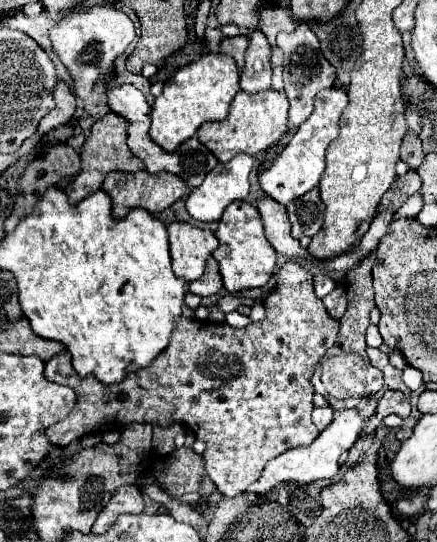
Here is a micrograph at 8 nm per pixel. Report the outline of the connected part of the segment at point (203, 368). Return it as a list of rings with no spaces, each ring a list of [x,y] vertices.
[[[287,260],[279,268],[277,286],[265,298],[265,318],[261,322],[251,322],[245,328],[231,328],[225,322],[205,322],[189,320],[179,316],[175,320],[175,330],[169,338],[169,346],[147,366],[125,376],[117,384],[103,384],[93,376],[79,378],[73,372],[69,352],[61,352],[45,362],[45,378],[57,384],[65,384],[75,390],[77,404],[67,418],[49,426],[45,430],[51,444],[65,448],[73,440],[85,434],[103,434],[105,430],[117,430],[131,422],[165,421],[179,422],[187,426],[195,438],[205,442],[205,468],[213,484],[223,496],[237,496],[245,492],[263,472],[265,464],[289,448],[311,444],[319,430],[311,422],[313,410],[313,384],[311,376],[325,352],[335,344],[339,322],[329,316],[321,298],[313,290],[313,274],[301,264]]]

